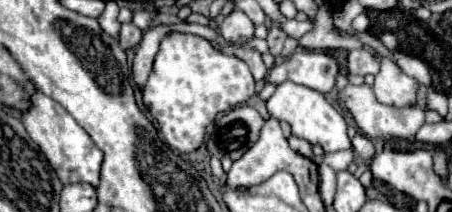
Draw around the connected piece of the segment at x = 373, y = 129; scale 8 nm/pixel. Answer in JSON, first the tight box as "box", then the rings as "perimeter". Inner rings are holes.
{"box":[342,83,424,139],"perimeter":[[[366,83],[356,87],[348,85],[342,93],[348,109],[352,111],[352,117],[358,125],[358,129],[368,137],[368,139],[412,139],[416,131],[424,125],[424,113],[422,109],[394,109],[388,105],[382,105],[376,101],[372,87]]]}

